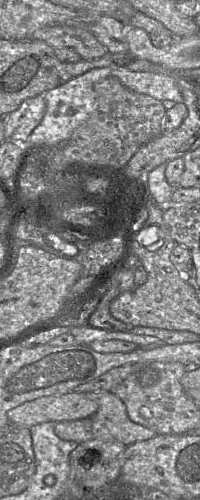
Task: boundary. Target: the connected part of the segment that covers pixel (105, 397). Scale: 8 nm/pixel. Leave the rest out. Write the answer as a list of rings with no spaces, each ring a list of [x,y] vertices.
[[[97,391],[85,394],[89,399],[98,404],[99,409],[94,415],[88,418],[56,422],[54,431],[59,438],[66,441],[74,441],[77,444],[92,439],[101,439],[109,442],[119,442],[127,447],[136,442],[151,439],[157,435],[154,430],[132,421],[127,415],[127,409],[124,402],[112,392]]]

